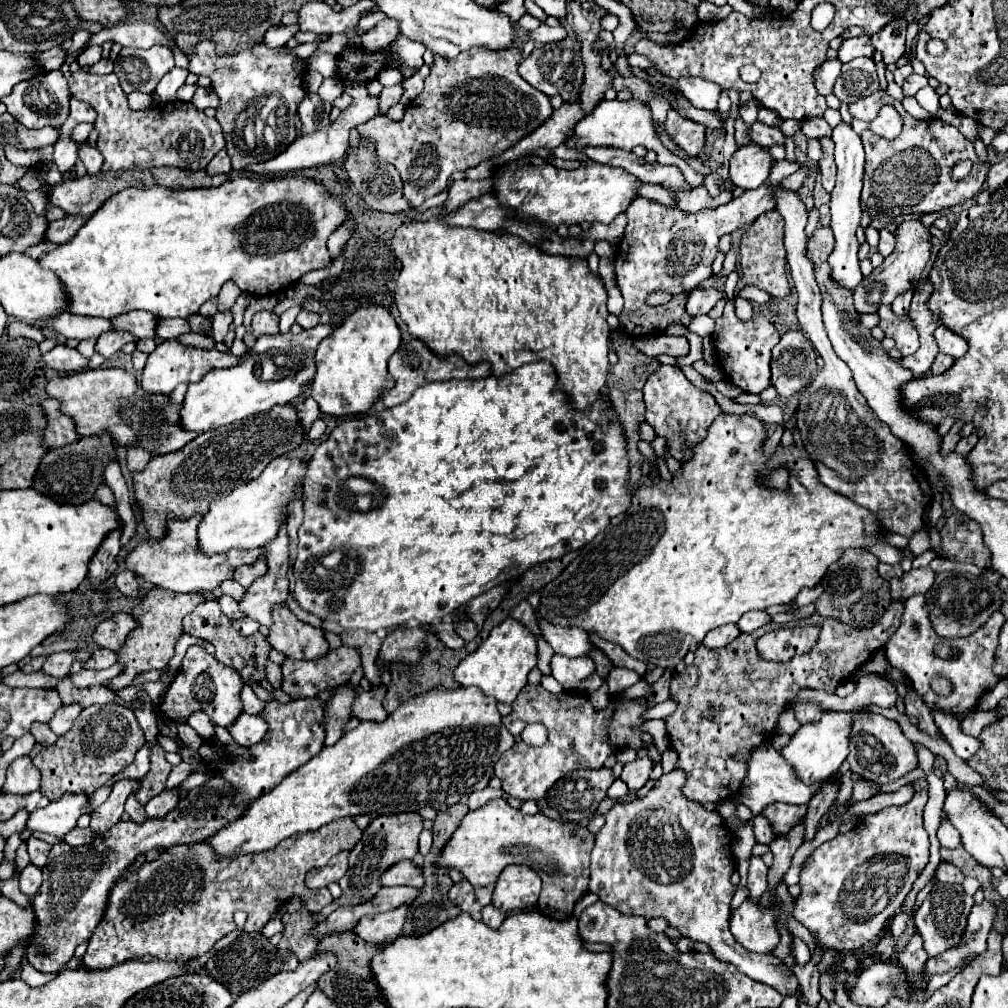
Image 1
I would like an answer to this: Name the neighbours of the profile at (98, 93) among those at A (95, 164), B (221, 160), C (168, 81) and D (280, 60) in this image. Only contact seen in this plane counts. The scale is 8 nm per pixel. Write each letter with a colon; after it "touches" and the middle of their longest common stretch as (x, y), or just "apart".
A: touches (102, 156)
B: touches (213, 157)
C: touches (168, 102)
D: touches (222, 130)

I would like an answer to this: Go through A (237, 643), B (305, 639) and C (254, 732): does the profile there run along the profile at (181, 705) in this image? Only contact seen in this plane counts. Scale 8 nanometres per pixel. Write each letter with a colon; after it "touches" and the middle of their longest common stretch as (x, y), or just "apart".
A: touches (230, 666)
B: apart
C: touches (234, 719)

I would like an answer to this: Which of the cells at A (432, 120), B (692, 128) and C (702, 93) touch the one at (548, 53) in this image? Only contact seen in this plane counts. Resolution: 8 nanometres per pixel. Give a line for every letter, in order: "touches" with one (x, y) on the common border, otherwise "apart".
A: touches (527, 81)
B: apart
C: apart

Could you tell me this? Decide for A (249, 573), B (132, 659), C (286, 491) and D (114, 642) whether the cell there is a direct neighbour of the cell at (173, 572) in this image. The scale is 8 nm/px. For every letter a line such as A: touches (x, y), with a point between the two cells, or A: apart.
A: touches (242, 565)
B: touches (173, 591)
C: touches (218, 553)
D: apart

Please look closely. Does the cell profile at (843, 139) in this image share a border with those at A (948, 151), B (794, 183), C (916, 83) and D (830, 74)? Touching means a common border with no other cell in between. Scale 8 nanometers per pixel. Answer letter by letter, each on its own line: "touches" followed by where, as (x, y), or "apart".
A: touches (863, 172)
B: apart
C: apart
D: apart

